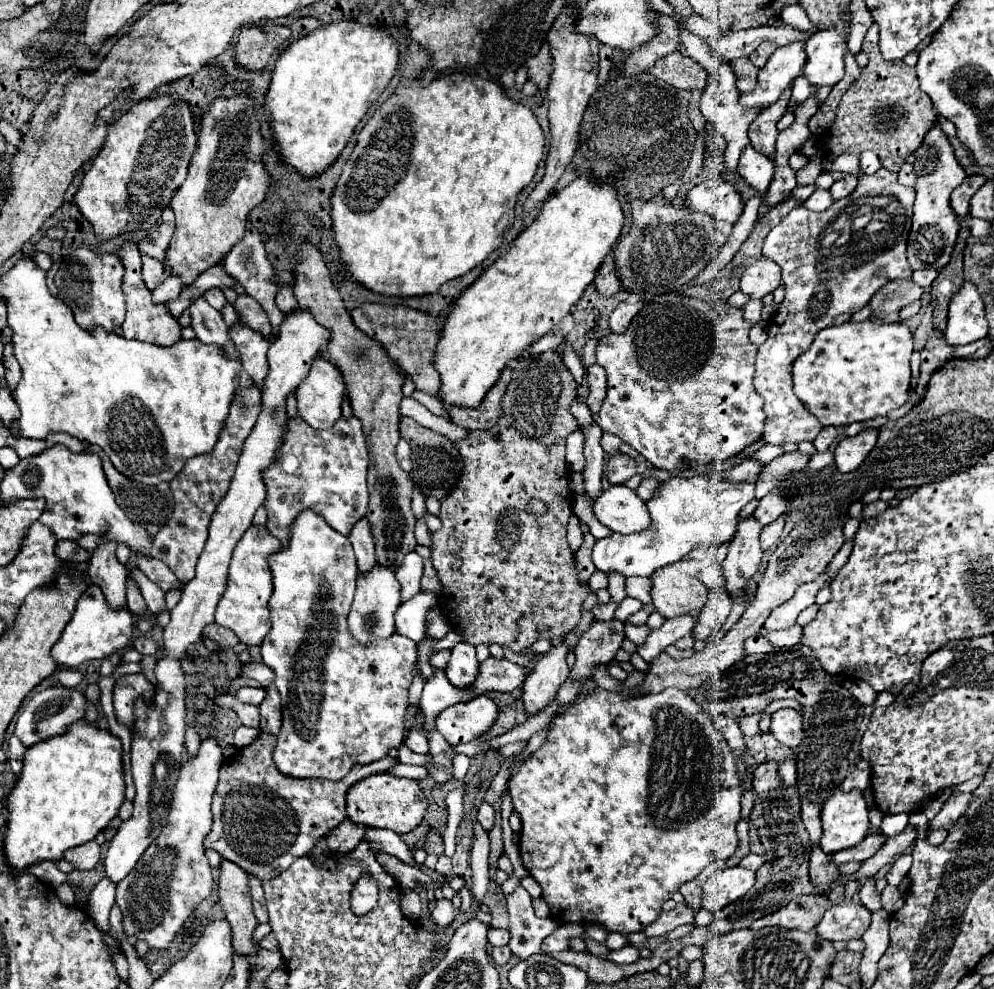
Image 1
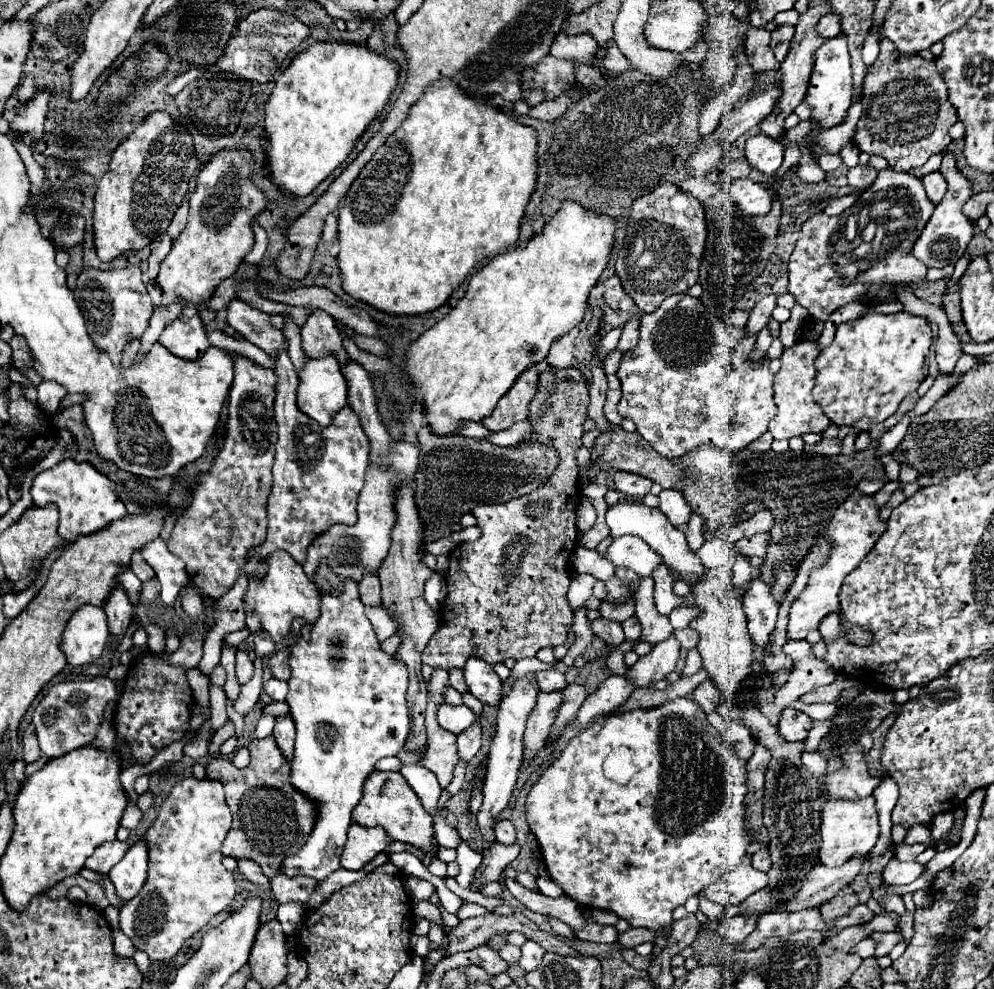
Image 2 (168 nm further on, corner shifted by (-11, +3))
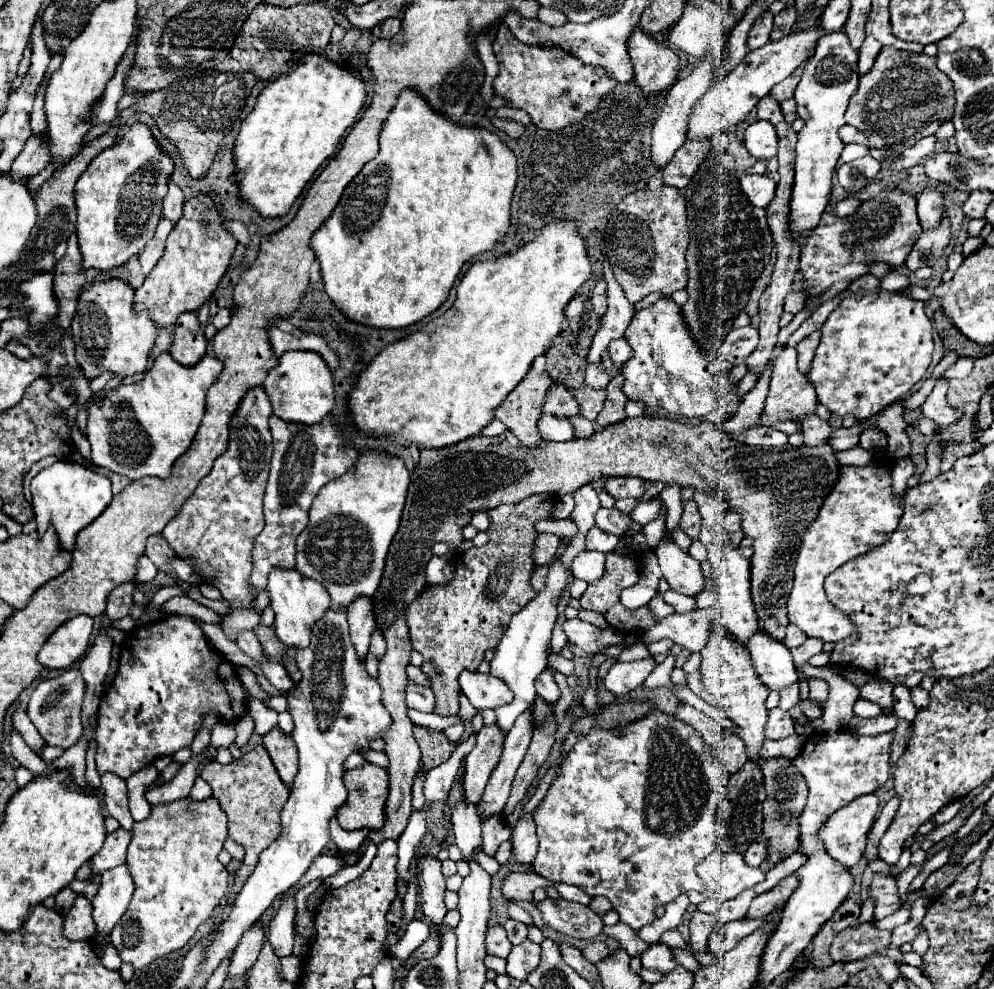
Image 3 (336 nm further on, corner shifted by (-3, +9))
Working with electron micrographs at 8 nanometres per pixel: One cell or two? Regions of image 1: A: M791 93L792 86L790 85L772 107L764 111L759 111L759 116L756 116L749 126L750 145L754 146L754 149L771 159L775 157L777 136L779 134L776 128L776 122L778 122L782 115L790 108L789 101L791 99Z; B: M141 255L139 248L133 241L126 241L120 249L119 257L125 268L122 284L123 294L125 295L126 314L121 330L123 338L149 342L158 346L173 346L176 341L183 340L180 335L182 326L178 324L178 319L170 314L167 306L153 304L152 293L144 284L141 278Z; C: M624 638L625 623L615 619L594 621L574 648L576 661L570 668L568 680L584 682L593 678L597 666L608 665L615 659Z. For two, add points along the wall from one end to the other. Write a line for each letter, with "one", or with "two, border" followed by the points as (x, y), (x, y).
A: one
B: one
C: one

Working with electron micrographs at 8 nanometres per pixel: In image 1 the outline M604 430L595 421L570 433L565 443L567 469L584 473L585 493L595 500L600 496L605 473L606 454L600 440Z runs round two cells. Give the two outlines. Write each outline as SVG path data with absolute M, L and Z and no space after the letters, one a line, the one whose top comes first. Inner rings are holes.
M595 421L589 423L587 427L579 427L584 435L584 456L586 464L584 467L584 485L585 493L595 500L600 496L601 480L605 473L606 454L603 450L600 440L604 430Z
M580 429L570 433L566 438L565 458L567 461L567 469L570 469L571 473L584 471L586 464L584 456L584 435Z

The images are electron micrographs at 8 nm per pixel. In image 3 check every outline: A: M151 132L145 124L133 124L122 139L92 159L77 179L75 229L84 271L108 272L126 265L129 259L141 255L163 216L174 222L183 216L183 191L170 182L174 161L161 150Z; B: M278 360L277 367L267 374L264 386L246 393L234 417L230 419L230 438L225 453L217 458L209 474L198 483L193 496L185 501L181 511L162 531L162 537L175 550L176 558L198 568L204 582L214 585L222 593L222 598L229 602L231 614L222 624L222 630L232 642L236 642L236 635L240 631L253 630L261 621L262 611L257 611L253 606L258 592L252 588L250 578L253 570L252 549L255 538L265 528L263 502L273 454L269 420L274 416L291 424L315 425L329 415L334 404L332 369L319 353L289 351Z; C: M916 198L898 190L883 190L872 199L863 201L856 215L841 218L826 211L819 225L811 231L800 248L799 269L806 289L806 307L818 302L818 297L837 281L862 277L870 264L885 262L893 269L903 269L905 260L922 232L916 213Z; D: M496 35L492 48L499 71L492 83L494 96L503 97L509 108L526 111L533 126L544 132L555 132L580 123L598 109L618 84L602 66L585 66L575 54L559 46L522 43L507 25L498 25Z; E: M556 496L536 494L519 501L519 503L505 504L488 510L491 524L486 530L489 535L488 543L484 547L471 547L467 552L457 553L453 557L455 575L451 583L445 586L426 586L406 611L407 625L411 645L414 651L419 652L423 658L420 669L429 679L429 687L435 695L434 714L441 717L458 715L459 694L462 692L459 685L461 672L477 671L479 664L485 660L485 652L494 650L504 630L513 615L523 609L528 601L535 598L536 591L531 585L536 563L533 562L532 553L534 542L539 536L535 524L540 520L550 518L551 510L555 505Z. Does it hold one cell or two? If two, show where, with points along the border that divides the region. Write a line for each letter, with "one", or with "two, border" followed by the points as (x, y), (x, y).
A: two, border (170, 182), (162, 198), (161, 207), (163, 215)
B: two, border (264, 386), (264, 393), (270, 402), (274, 415)
C: one
D: one
E: one

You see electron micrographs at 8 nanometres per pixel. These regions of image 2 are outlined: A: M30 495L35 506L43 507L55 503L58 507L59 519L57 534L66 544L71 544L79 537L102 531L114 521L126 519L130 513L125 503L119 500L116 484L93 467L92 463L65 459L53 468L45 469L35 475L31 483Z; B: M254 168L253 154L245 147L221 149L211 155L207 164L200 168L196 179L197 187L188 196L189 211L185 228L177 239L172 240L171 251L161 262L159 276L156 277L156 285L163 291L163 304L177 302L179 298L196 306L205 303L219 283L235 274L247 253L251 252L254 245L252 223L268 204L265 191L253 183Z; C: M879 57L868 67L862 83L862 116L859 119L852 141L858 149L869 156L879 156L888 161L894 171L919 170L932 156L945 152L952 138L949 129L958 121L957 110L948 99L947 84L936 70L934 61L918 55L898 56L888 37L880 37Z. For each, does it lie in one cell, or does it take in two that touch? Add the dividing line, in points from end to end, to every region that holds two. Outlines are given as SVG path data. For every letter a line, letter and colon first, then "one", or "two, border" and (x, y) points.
A: one
B: one
C: one

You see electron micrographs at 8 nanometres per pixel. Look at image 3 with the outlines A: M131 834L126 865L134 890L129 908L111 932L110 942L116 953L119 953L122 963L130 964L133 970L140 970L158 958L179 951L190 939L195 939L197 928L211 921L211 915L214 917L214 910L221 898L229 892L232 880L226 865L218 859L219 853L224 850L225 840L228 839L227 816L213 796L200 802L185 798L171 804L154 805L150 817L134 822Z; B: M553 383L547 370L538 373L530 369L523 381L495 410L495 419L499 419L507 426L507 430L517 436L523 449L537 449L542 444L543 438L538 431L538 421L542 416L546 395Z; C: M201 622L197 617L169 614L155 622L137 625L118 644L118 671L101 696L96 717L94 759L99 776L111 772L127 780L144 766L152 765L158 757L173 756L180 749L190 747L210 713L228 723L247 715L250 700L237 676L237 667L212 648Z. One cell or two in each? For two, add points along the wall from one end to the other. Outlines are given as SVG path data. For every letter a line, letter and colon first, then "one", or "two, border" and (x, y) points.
A: one
B: one
C: one

